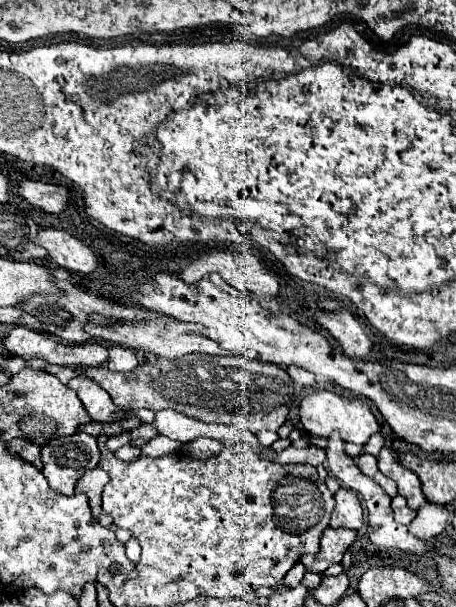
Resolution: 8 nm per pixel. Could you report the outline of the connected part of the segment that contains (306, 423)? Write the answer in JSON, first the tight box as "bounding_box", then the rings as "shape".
{"bounding_box":[300,390,380,444],"shape":[[[330,390],[314,392],[300,402],[300,422],[302,422],[304,430],[312,436],[326,438],[332,430],[338,430],[346,442],[354,442],[354,444],[366,444],[368,438],[380,430],[378,420],[374,418],[370,406],[364,400],[340,396],[340,394],[334,394]]]}

